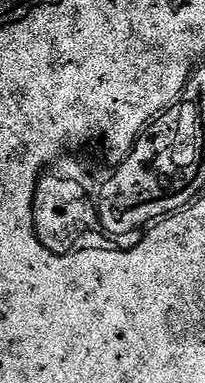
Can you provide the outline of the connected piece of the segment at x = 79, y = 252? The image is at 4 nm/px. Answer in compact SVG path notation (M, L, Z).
M99 133L84 141L76 141L76 145L64 145L60 153L40 165L36 181L32 181L32 241L36 241L36 245L48 253L48 257L64 261L64 257L84 257L84 253L104 253L109 248L104 241L105 230L98 220L98 206L100 188L110 179L117 165L108 157L108 149L102 143L103 137L104 133Z

